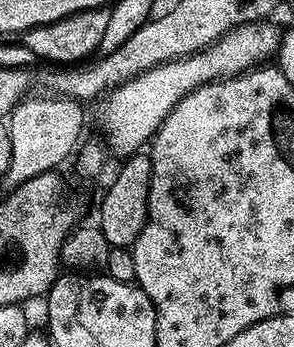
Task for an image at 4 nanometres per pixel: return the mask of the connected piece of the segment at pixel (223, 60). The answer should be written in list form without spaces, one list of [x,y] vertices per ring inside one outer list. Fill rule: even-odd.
[[[254,24],[254,29],[237,27],[236,33],[229,31],[224,36],[224,41],[217,39],[214,49],[206,47],[194,55],[174,59],[174,65],[172,61],[161,63],[140,73],[135,79],[107,91],[104,96],[106,108],[102,111],[102,127],[106,130],[105,146],[113,154],[115,151],[119,157],[141,152],[153,140],[164,117],[168,117],[168,113],[176,109],[176,105],[184,96],[206,83],[215,83],[218,79],[228,79],[231,75],[236,75],[236,69],[244,72],[244,65],[250,67],[250,61],[258,62],[258,57],[266,58],[266,53],[271,53],[268,41],[272,41],[266,33],[272,31],[266,31],[264,25],[258,27]]]

